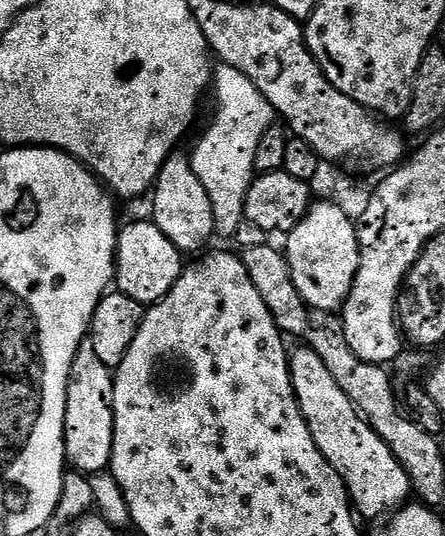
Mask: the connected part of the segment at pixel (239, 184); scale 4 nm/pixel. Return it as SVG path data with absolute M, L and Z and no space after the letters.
M219 62L213 70L213 94L215 90L215 115L207 126L207 131L199 138L195 151L189 157L201 188L209 195L213 206L213 224L218 237L234 239L239 223L244 221L243 197L251 187L251 179L256 173L255 153L257 143L267 129L276 121L275 109L257 92L257 84L237 72L229 64Z

